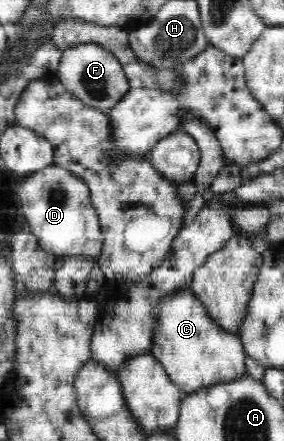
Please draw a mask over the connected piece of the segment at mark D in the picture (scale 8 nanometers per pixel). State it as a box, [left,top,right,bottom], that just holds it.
[18,164,104,261]

